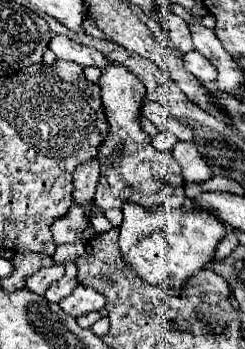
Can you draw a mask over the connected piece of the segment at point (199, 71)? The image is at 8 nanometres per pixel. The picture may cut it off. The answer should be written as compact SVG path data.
M187 52L183 56L183 62L185 62L185 68L197 78L201 80L203 84L207 82L215 82L217 80L217 68L199 52Z

